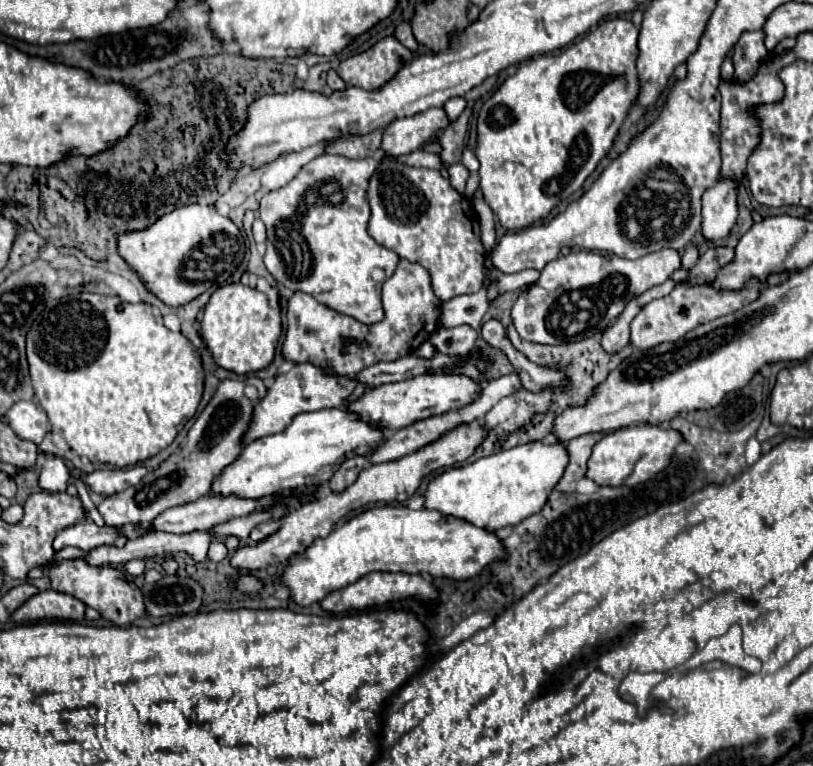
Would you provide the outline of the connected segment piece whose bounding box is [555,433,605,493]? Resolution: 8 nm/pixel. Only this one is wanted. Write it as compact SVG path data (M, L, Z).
M587 433L583 437L575 437L567 443L567 451L569 451L569 465L561 477L561 481L557 483L555 489L565 491L565 493L573 493L575 485L581 477L585 477L587 473L587 461L591 457L593 445L603 439L605 433Z

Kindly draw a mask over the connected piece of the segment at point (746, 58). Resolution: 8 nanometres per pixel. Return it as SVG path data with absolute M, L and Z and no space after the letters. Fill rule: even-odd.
M763 31L743 33L739 41L733 45L733 67L737 81L749 81L755 73L759 63L767 57L767 49L763 45Z

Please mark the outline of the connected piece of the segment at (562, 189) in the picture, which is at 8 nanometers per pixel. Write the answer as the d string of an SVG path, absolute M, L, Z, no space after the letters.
M627 19L601 21L563 53L551 57L539 55L531 61L519 63L515 75L509 75L483 103L477 117L475 147L475 157L479 161L479 189L483 193L483 201L507 231L525 229L533 225L533 221L547 217L557 203L583 185L611 149L617 129L629 115L639 93L635 69L637 37L639 29Z

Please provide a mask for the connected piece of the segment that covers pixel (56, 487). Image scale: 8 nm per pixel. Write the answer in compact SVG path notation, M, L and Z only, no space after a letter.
M45 459L43 467L41 467L41 477L39 477L39 485L45 491L65 491L65 487L73 483L71 475L67 471L67 467L63 465L61 459Z

